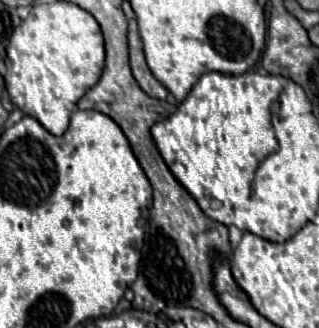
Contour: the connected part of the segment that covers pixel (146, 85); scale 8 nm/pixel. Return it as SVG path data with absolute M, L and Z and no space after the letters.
M130 20L130 26L128 26L128 44L130 44L130 66L132 66L132 74L134 74L136 82L140 84L140 88L148 96L164 100L168 96L168 90L154 78L154 74L150 72L150 68L148 68L148 64L144 60L142 40L140 40L140 34L138 34L136 20Z

